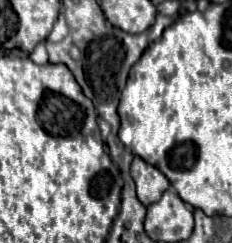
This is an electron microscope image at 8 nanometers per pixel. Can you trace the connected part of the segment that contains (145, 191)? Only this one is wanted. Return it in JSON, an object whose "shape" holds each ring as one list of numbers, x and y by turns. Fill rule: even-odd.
{"shape":[[134,157,134,161,132,161,132,177,136,183,138,199,146,207,156,203,162,197,162,193,170,187,168,179,156,167,148,165,140,157]]}

